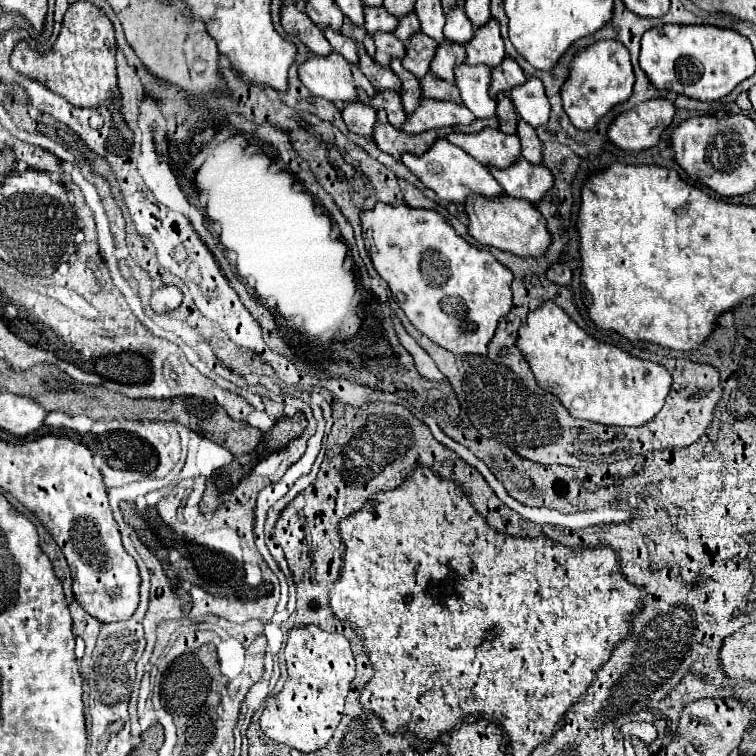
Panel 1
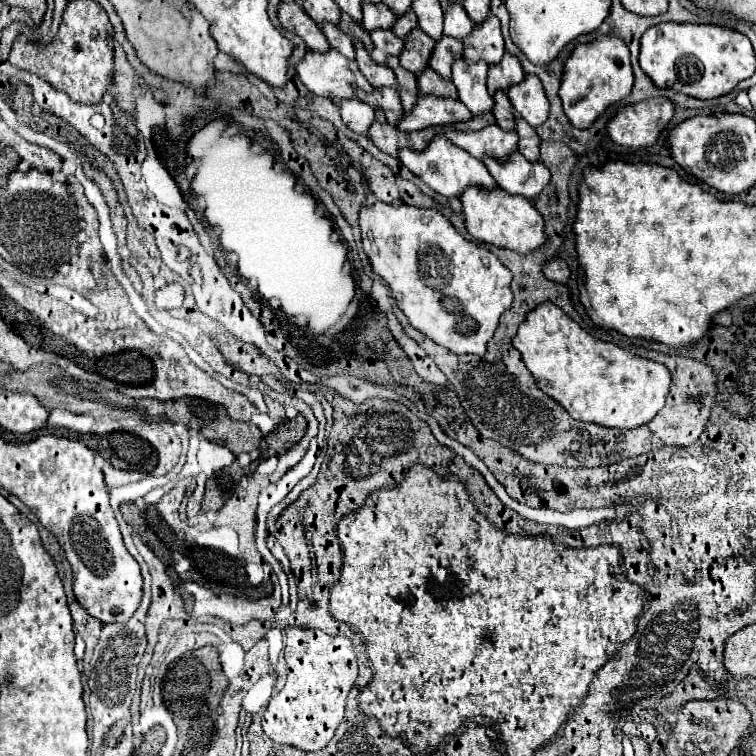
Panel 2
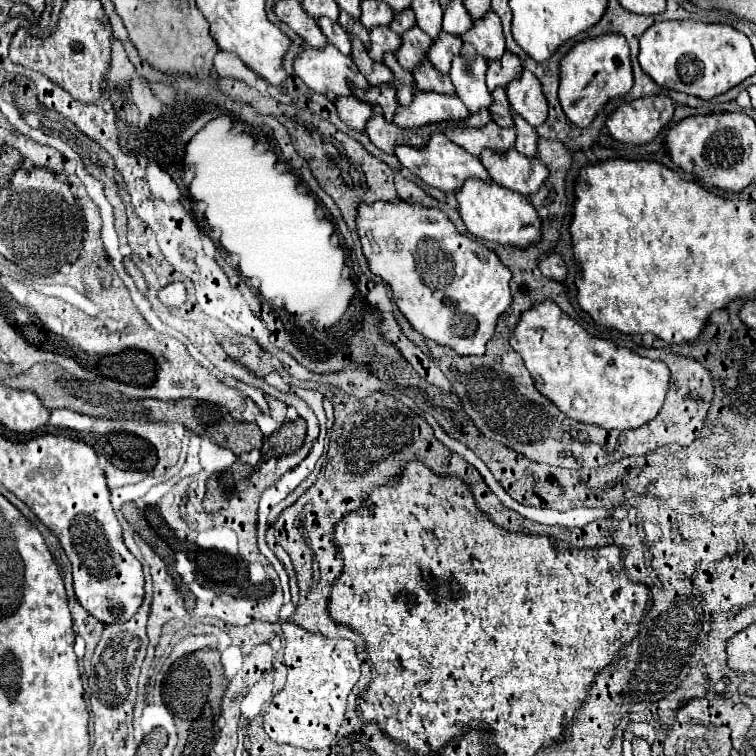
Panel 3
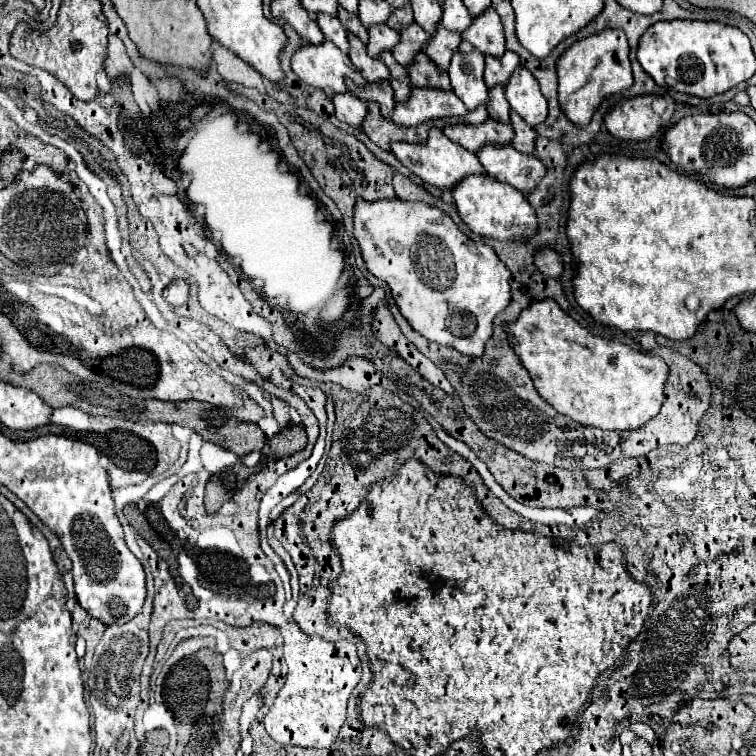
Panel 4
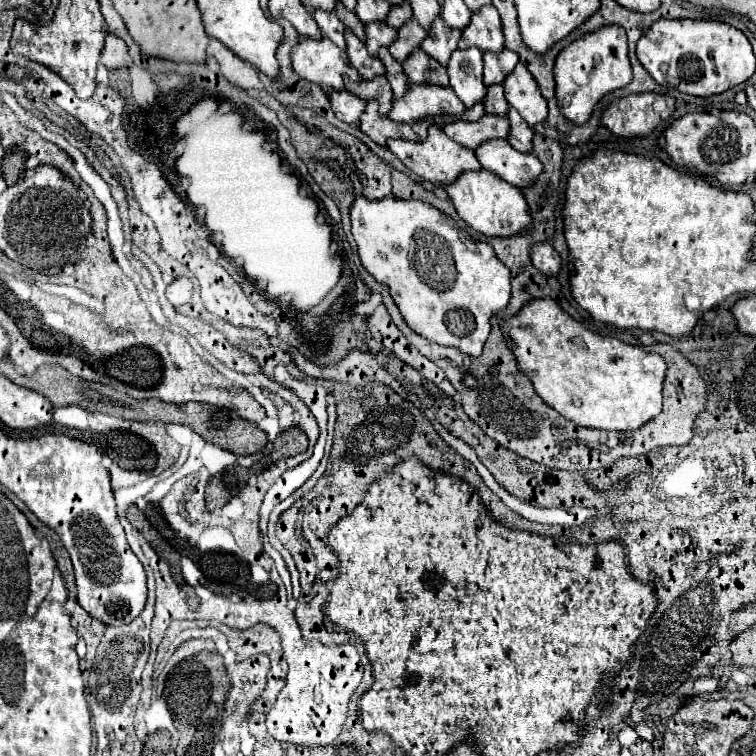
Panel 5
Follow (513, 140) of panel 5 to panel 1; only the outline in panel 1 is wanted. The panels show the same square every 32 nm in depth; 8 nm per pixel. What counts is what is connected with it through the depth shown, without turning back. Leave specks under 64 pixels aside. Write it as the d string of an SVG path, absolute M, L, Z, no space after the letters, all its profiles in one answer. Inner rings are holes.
M518 120L518 136L522 144L522 156L532 164L540 164L542 162L542 142L536 136L536 130L524 120Z

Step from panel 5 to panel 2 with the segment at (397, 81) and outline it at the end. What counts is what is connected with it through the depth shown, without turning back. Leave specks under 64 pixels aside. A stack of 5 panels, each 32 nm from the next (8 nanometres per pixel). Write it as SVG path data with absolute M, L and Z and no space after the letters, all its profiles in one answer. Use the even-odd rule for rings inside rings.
M388 56L386 64L394 70L396 80L398 80L398 94L400 94L400 102L402 108L408 110L412 108L412 102L418 98L418 88L416 88L416 76L404 68L400 68L400 62L396 56Z

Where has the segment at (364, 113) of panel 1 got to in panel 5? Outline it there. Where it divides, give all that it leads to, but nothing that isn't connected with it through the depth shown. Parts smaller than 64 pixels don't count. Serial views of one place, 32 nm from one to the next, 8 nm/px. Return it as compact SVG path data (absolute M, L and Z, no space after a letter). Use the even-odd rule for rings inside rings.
M340 90L340 92L330 92L328 94L332 110L336 114L338 120L344 120L348 124L358 124L360 114L364 112L364 100L360 100L358 96L350 94L348 90Z

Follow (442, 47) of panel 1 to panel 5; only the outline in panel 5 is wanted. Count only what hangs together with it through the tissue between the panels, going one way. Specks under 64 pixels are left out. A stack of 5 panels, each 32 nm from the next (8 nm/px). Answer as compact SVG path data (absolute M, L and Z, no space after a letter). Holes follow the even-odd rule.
M438 16L420 46L424 52L428 52L428 56L432 56L434 60L440 60L440 64L446 64L448 56L456 50L458 40L460 40L460 30L448 28L442 16Z

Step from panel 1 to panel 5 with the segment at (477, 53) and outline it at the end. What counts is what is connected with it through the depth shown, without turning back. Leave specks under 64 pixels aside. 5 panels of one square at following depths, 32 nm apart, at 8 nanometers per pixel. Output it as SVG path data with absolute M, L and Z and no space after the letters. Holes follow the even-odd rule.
M492 4L482 6L472 14L468 28L464 28L458 48L476 44L482 52L500 52L504 48L504 36L500 28L500 16Z

